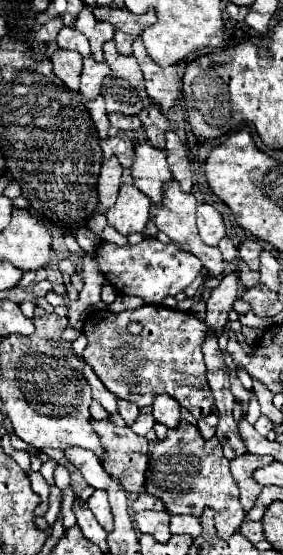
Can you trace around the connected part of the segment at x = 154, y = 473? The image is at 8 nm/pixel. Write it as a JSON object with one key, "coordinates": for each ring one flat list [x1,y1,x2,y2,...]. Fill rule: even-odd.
{"coordinates":[[185,419,179,421,179,427,168,429,163,441,151,445,149,465,145,471,145,491,161,499,171,515,201,517,205,507,215,509,215,529,221,539,229,539,237,533,245,519,245,511,239,503,239,489,231,477,229,461,223,459,219,439,213,437,205,441,199,435,199,429,189,425]]}

